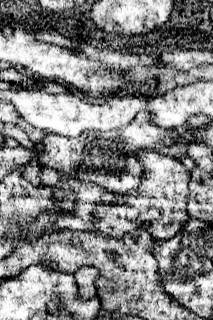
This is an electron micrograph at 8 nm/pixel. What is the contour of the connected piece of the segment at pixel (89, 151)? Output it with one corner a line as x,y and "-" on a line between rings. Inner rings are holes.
140,112
126,128
110,130
110,132
82,132
76,138
64,138
58,134
48,134
42,140
42,154
38,158
40,166
48,166
58,170
68,178
78,178
86,182
94,182
108,192
124,192
134,190
140,184
142,164
134,156
136,150
160,150
164,146
172,146
172,130
164,130
150,122
148,112
-
118,174
118,178
116,178

